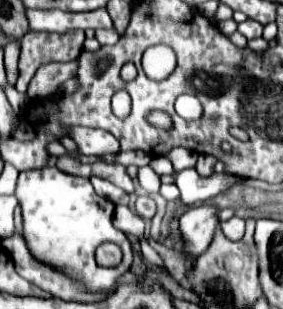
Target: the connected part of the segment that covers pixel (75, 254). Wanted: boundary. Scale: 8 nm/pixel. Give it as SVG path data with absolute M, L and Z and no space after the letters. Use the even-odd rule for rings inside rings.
M56 166L26 170L18 176L16 198L24 216L26 244L38 260L62 268L92 290L112 288L112 284L130 268L132 248L126 234L112 224L114 204L108 198L98 196L88 178L66 174ZM104 242L114 242L122 248L122 262L114 268L98 266L94 260L96 248Z

